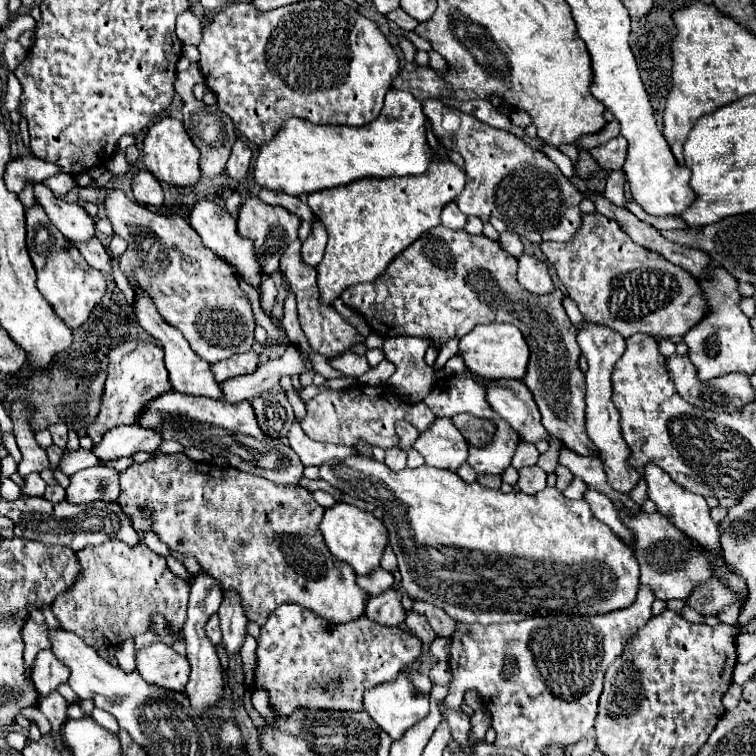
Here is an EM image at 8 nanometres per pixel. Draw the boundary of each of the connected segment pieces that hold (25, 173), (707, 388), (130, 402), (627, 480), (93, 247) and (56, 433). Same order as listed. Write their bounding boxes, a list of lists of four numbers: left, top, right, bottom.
[[6,156,60,192],[666,354,754,412],[86,342,172,444],[578,320,641,494],[74,238,114,282],[50,424,68,448]]

